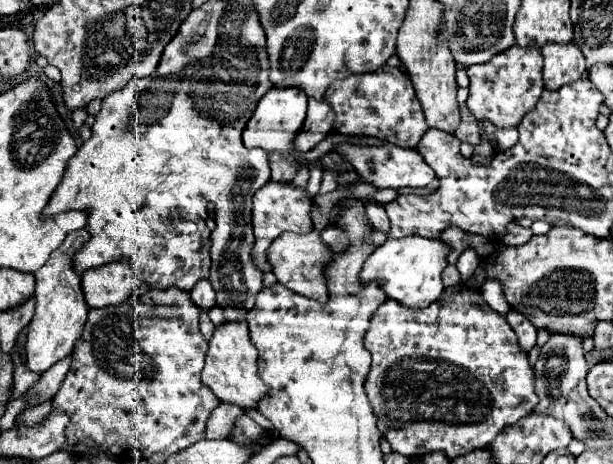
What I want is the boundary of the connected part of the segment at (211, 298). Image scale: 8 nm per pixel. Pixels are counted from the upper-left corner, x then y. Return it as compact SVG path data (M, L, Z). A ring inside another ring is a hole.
M199 279L191 291L193 303L197 303L197 307L201 309L209 309L215 305L215 291L211 287L209 279Z

